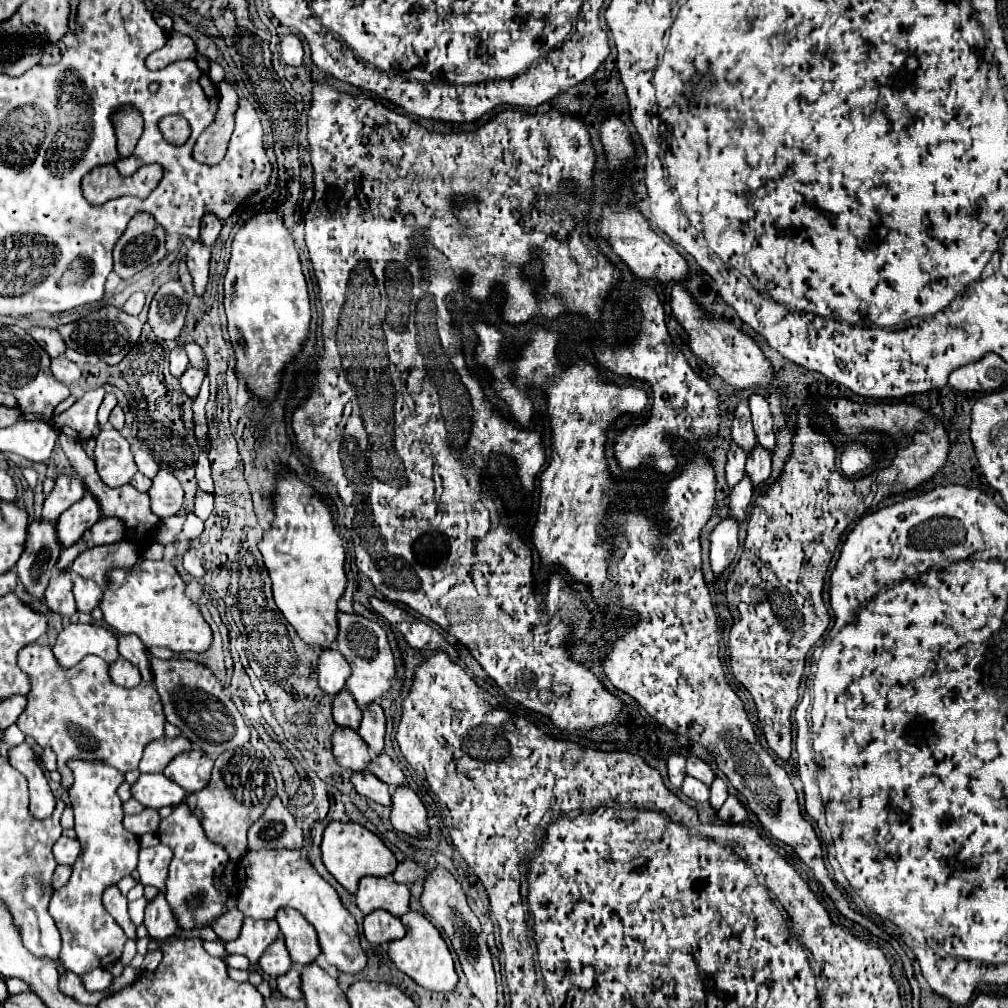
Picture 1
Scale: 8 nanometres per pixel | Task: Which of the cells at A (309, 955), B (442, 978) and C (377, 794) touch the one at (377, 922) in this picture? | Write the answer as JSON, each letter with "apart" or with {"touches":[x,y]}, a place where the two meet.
{"A":"apart","B":{"touches":[405,932]},"C":"apart"}

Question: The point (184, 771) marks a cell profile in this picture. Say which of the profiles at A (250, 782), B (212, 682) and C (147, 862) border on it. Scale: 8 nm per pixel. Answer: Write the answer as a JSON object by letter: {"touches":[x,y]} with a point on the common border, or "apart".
{"A":{"touches":[207,783]},"B":{"touches":[203,752]},"C":"apart"}

